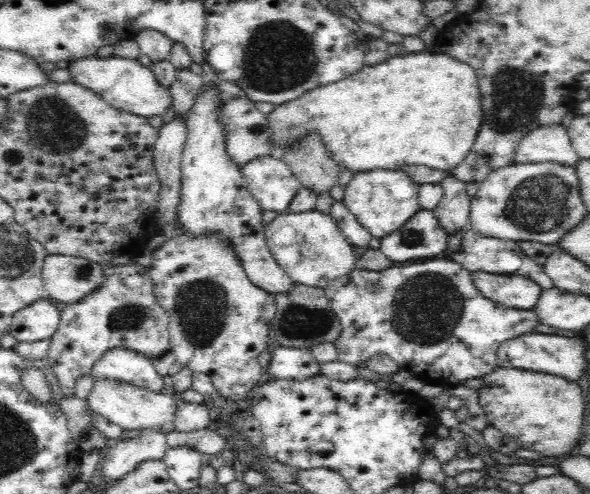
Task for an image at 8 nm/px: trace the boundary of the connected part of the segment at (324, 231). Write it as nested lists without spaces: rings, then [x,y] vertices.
[[[316,209],[300,213],[282,213],[265,225],[266,245],[280,268],[298,285],[324,288],[330,281],[353,270],[353,246],[340,234],[337,222]]]

